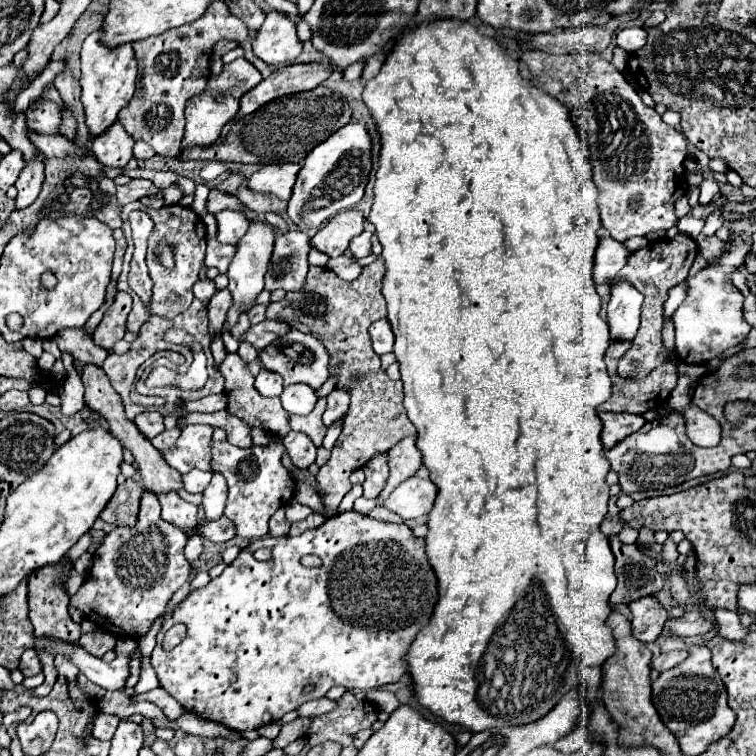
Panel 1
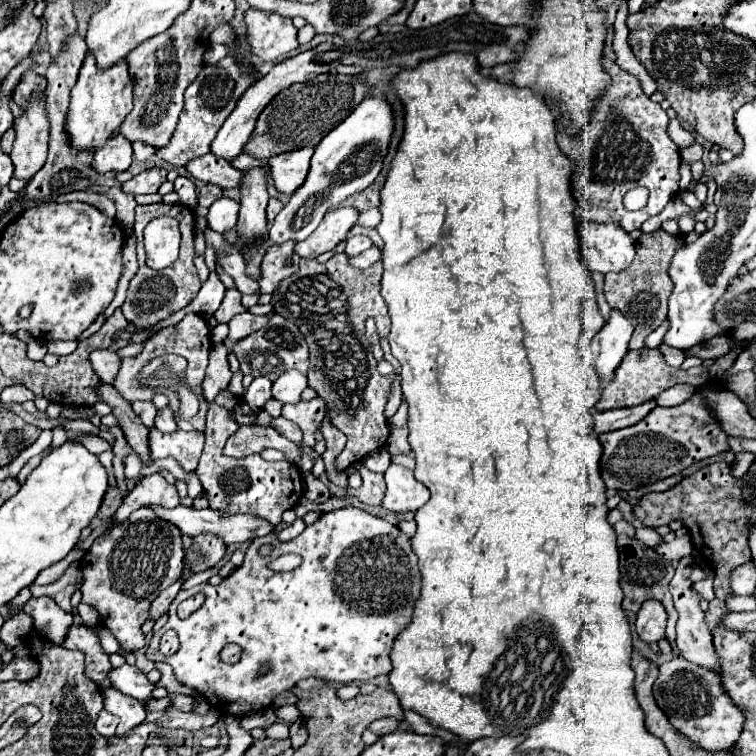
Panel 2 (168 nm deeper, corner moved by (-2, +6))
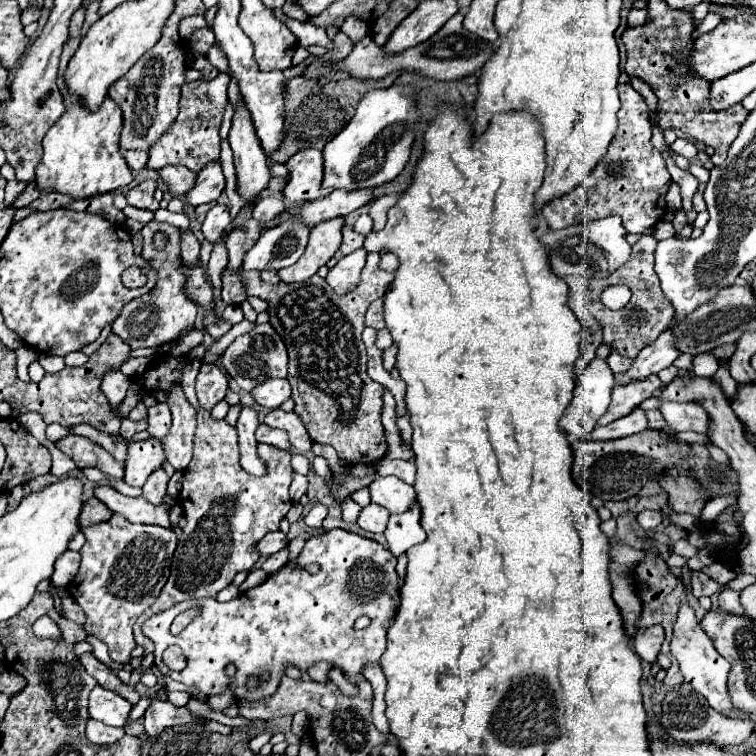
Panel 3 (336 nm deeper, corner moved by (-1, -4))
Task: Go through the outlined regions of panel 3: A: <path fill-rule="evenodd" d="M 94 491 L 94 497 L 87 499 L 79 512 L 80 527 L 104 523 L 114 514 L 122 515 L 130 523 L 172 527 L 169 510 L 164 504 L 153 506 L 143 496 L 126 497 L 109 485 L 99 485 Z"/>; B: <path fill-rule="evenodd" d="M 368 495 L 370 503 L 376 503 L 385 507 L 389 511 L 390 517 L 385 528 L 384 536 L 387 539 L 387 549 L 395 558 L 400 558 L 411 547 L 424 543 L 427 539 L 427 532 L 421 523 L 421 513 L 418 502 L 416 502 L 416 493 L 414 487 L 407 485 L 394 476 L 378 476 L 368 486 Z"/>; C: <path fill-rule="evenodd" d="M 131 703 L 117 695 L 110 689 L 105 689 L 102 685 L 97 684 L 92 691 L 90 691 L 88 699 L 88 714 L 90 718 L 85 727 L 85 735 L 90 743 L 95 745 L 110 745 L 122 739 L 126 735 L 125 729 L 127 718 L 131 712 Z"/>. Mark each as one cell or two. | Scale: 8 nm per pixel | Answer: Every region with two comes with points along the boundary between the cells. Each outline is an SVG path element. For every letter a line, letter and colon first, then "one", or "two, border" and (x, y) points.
A: two, border (94, 496), (104, 505), (113, 514)
B: two, border (416, 502), (401, 512), (390, 514)
C: two, border (90, 718), (111, 726), (123, 727)

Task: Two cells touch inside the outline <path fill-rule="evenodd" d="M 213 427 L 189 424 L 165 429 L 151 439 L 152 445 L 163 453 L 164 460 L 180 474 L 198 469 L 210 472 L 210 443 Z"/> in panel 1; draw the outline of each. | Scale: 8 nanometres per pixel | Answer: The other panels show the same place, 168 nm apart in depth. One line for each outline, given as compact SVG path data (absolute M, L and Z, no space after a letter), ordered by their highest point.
M182 425L180 436L173 449L164 452L164 460L180 474L186 474L193 469L210 472L211 441L213 441L212 426Z
M180 426L173 427L172 429L164 428L164 431L161 431L159 435L155 435L153 439L151 439L152 445L164 454L165 451L173 449L178 436L180 436L180 432Z

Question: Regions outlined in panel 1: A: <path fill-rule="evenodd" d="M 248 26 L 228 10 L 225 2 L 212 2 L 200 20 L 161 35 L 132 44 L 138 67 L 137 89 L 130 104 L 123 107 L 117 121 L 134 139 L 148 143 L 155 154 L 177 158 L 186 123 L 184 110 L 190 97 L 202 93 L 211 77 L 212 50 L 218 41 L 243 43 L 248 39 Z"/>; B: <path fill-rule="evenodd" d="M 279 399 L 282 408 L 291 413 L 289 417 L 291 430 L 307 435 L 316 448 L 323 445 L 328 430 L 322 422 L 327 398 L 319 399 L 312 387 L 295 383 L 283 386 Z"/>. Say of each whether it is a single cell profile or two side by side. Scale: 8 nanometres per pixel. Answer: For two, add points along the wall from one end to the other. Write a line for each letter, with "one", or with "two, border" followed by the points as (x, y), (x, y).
A: one
B: two, border (318, 398), (313, 408), (307, 414), (291, 414)

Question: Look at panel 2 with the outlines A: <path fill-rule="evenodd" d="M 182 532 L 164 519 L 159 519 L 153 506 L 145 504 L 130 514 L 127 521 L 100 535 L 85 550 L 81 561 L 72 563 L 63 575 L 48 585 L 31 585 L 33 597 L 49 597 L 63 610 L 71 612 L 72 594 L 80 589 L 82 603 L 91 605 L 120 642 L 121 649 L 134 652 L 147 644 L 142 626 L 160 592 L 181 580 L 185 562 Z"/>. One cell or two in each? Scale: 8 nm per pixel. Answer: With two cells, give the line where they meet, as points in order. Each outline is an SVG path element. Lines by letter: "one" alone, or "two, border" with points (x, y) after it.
A: two, border (79, 562), (82, 579), (78, 586), (79, 588)

